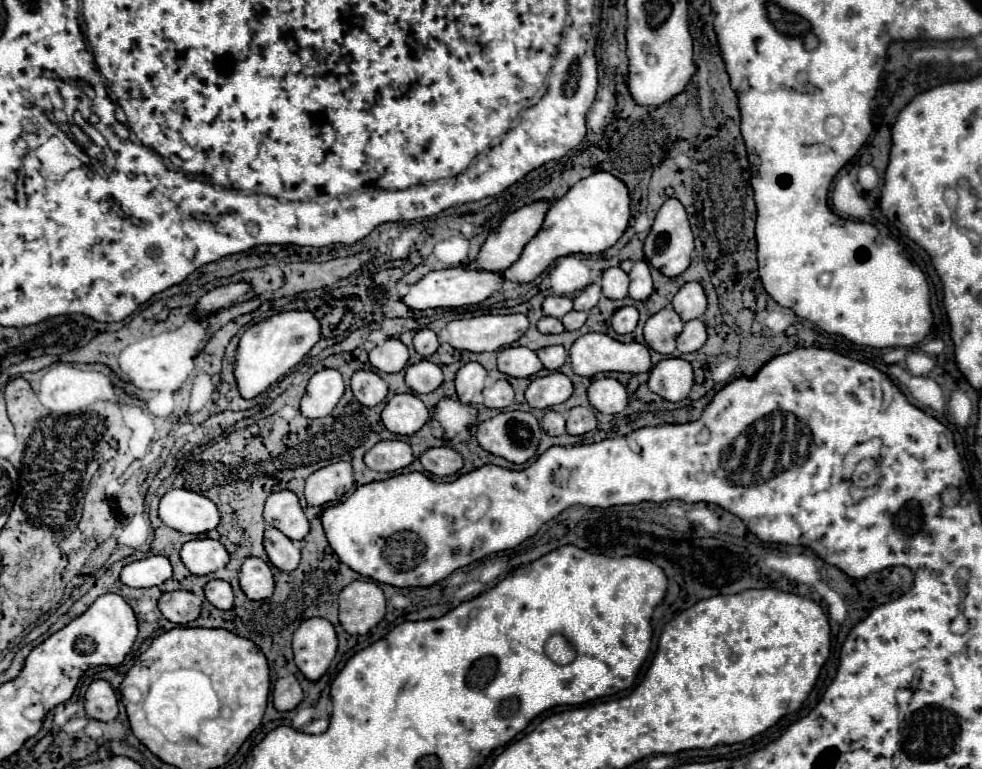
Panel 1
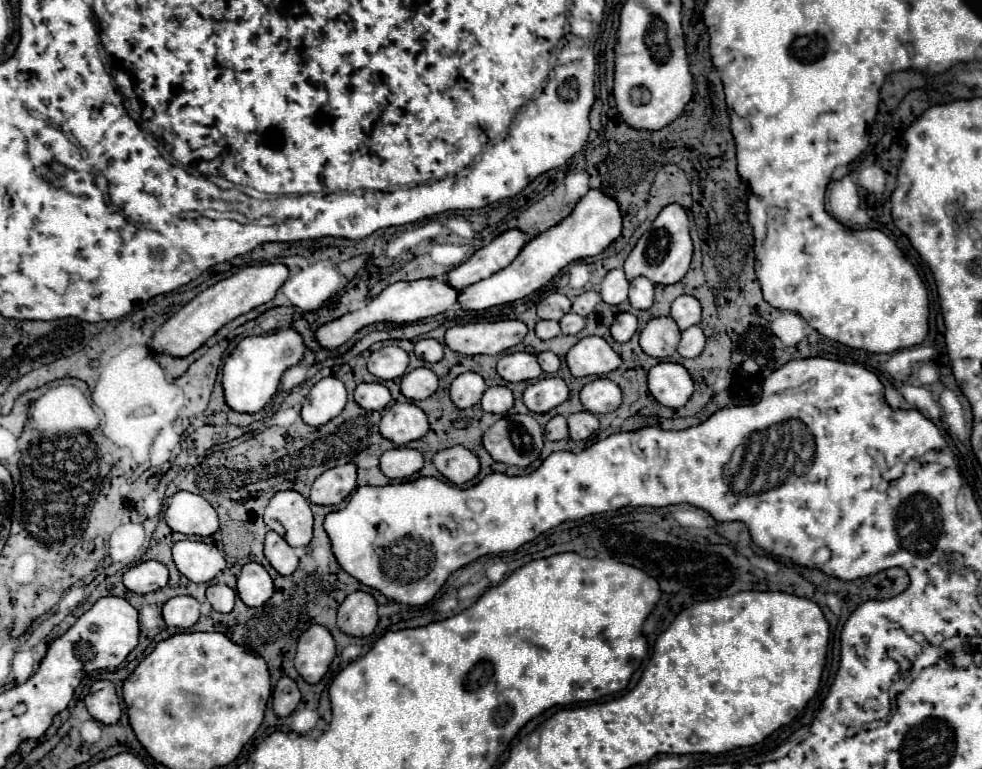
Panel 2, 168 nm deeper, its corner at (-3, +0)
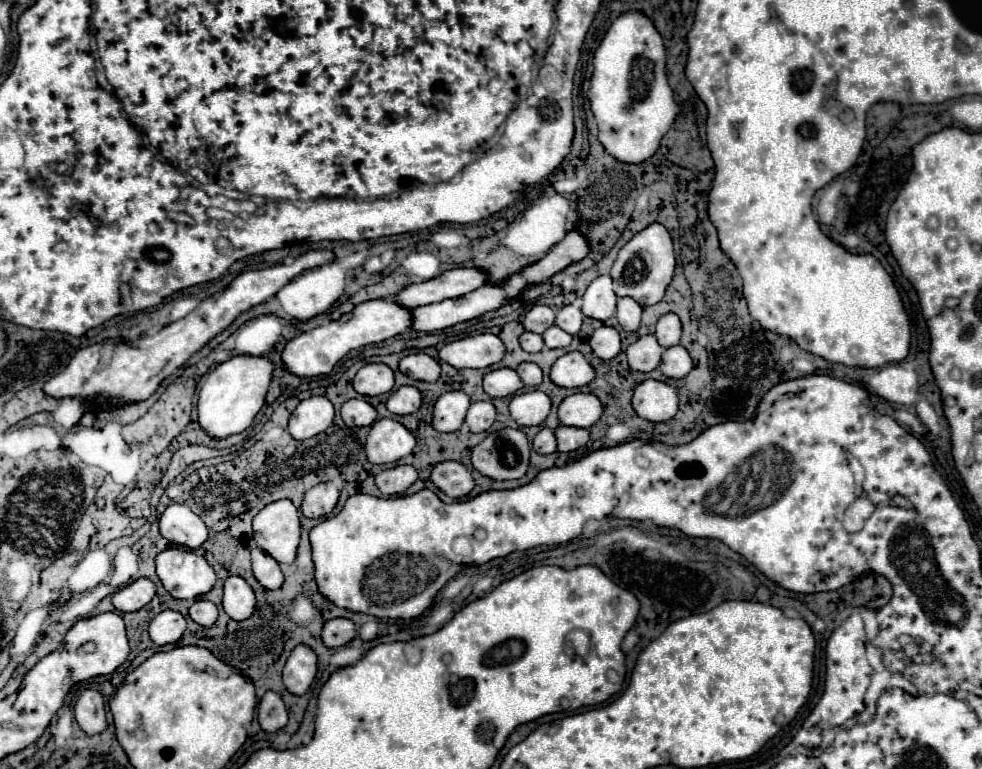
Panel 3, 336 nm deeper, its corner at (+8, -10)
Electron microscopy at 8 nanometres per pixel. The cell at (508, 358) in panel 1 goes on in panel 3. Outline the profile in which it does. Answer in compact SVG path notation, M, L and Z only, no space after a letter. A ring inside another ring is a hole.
M496 369L484 377L484 391L494 399L514 395L522 387L524 383L514 369Z

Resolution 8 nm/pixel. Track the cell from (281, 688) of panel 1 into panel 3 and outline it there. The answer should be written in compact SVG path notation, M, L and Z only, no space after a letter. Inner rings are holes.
M266 691L266 695L260 699L258 723L260 723L262 731L266 731L266 733L280 731L288 723L288 711L278 693Z

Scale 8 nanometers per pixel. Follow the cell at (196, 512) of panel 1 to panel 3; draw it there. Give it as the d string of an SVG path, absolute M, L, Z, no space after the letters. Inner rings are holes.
M172 503L160 517L160 533L174 545L184 545L188 549L200 547L208 539L208 529L204 521L186 505Z

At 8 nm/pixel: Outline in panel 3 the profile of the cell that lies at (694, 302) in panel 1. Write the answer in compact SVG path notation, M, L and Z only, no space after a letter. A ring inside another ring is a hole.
M668 313L668 315L662 315L658 319L658 325L656 325L656 339L658 343L668 349L668 347L674 347L680 343L680 333L682 333L682 323L680 319L674 315L674 313Z

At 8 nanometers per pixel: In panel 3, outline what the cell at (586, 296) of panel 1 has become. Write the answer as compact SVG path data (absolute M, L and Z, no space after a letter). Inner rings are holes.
M566 305L556 313L556 325L568 331L570 335L576 335L580 331L582 319L584 319L584 313L580 311L578 305Z

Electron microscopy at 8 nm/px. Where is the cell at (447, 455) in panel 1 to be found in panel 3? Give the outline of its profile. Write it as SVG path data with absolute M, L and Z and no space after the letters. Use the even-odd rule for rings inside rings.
M458 461L438 463L430 475L430 481L448 497L454 497L454 499L466 497L474 489L474 479L468 467Z

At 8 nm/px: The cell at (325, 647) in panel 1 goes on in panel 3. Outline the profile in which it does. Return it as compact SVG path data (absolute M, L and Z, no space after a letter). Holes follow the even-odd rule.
M298 645L282 671L286 689L292 695L304 695L316 677L316 655L308 645Z

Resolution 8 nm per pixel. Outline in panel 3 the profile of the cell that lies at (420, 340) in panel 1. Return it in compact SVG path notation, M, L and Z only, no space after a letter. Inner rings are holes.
M414 353L414 355L406 355L398 369L416 379L416 381L426 381L426 383L434 383L438 377L440 377L440 365L436 359L432 359L430 355L426 353Z

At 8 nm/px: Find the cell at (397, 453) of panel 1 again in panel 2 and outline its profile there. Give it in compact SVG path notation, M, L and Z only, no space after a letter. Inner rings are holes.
M397 447L381 455L381 471L389 479L405 479L423 467L423 455L417 449Z

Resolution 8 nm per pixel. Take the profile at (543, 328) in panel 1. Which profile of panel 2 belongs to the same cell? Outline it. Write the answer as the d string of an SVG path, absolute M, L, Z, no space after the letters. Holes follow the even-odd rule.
M537 321L535 333L539 339L553 339L553 337L561 335L561 329L559 329L557 321Z

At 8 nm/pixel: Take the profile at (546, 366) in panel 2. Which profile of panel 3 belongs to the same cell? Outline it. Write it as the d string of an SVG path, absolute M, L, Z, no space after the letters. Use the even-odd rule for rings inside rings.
M520 363L516 367L516 373L520 375L520 379L526 387L538 387L542 383L542 371L536 363Z

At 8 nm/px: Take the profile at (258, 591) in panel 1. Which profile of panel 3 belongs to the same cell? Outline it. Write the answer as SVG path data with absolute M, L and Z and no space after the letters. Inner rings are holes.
M228 577L224 583L224 611L234 621L244 621L254 613L256 597L242 577Z

